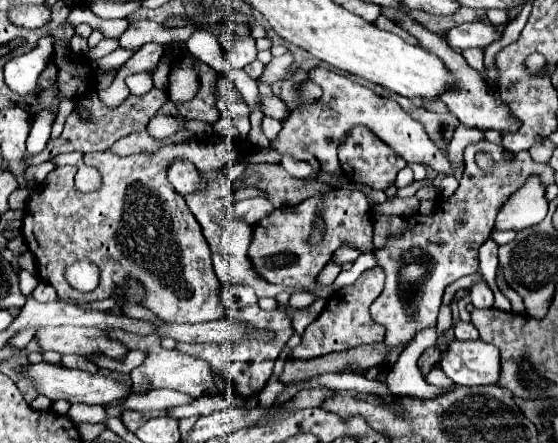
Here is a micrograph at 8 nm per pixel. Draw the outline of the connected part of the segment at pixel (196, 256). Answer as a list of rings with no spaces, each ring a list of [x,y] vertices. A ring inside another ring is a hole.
[[[210,139],[206,143],[190,141],[184,145],[174,147],[162,147],[154,155],[116,155],[112,151],[98,151],[98,153],[86,153],[84,163],[92,165],[102,175],[102,187],[94,193],[80,193],[74,187],[74,175],[78,171],[76,165],[64,165],[56,167],[46,175],[46,179],[34,189],[34,197],[30,195],[26,213],[22,219],[22,235],[28,243],[28,249],[32,245],[32,253],[36,257],[38,265],[38,277],[44,283],[50,283],[58,291],[58,301],[72,301],[72,303],[84,303],[84,301],[96,301],[96,299],[108,299],[112,291],[126,281],[126,277],[138,277],[144,283],[146,297],[142,301],[144,307],[154,311],[160,319],[168,323],[200,323],[200,321],[216,321],[224,319],[226,311],[220,301],[220,279],[212,267],[210,259],[210,247],[202,235],[200,223],[194,219],[192,211],[186,207],[186,201],[182,195],[178,195],[168,181],[168,167],[174,161],[190,161],[200,173],[218,171],[226,165],[234,165],[239,162],[239,156],[244,151],[251,149],[248,140],[239,144],[234,141],[216,141]],[[76,261],[90,261],[100,267],[100,283],[94,291],[82,293],[76,291],[64,277],[64,271],[68,265]]]

